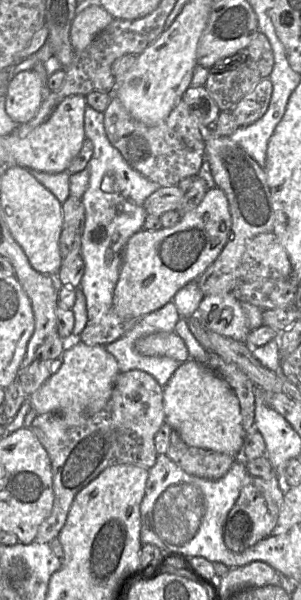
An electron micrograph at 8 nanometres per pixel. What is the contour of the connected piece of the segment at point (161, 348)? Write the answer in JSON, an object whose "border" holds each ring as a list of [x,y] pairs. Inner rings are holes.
{"border":[[[158,332],[138,339],[136,351],[144,356],[165,356],[185,363],[190,359],[187,346],[175,332]]]}

